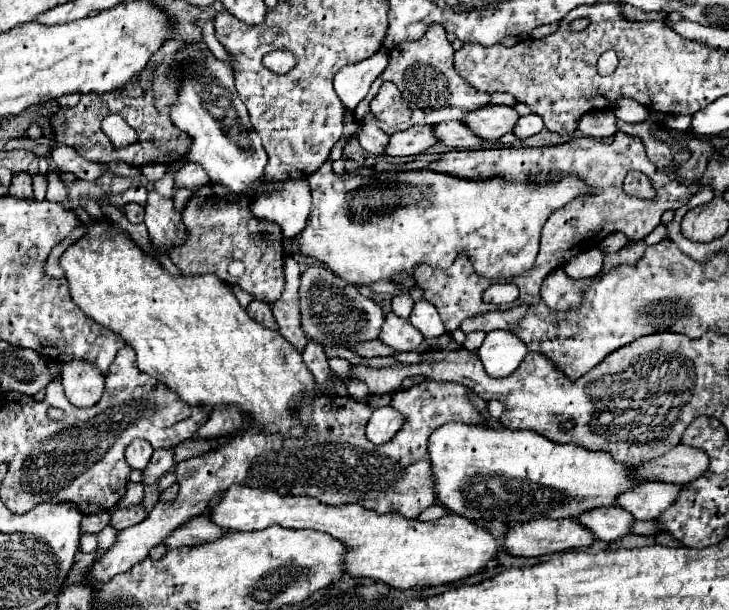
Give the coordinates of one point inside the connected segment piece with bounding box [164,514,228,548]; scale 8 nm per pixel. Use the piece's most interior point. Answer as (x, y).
(200, 530)

